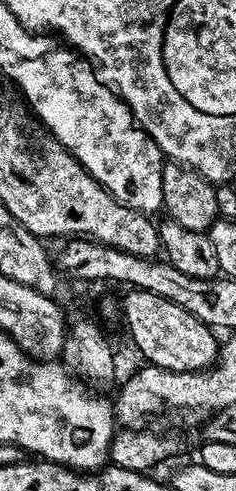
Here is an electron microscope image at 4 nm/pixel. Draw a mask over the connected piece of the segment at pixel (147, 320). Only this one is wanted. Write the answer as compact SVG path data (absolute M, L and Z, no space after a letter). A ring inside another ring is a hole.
M130 289L127 294L127 297L121 298L122 317L124 322L126 321L126 329L130 332L135 347L147 357L145 360L149 364L164 368L168 372L200 372L210 369L218 357L220 346L219 338L214 338L216 333L211 326L196 319L196 315L184 311L184 307L180 307L160 295L152 295L152 291Z

